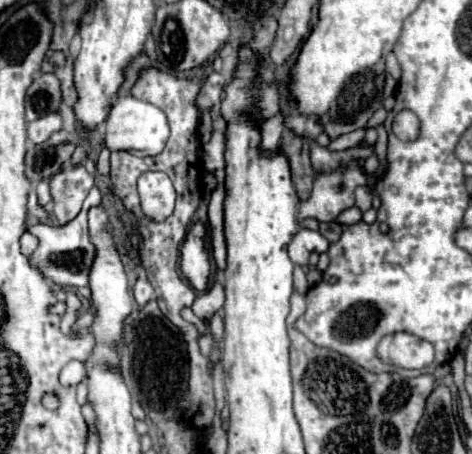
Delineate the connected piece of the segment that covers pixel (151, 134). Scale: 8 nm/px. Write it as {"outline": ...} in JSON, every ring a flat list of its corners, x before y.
{"outline":[[118,95,108,119,106,119,106,135,104,135,104,145,110,151,130,151,136,157,148,157,148,155,158,155,164,149,164,143,168,141,168,121,164,111,158,107,140,101,132,95]]}

